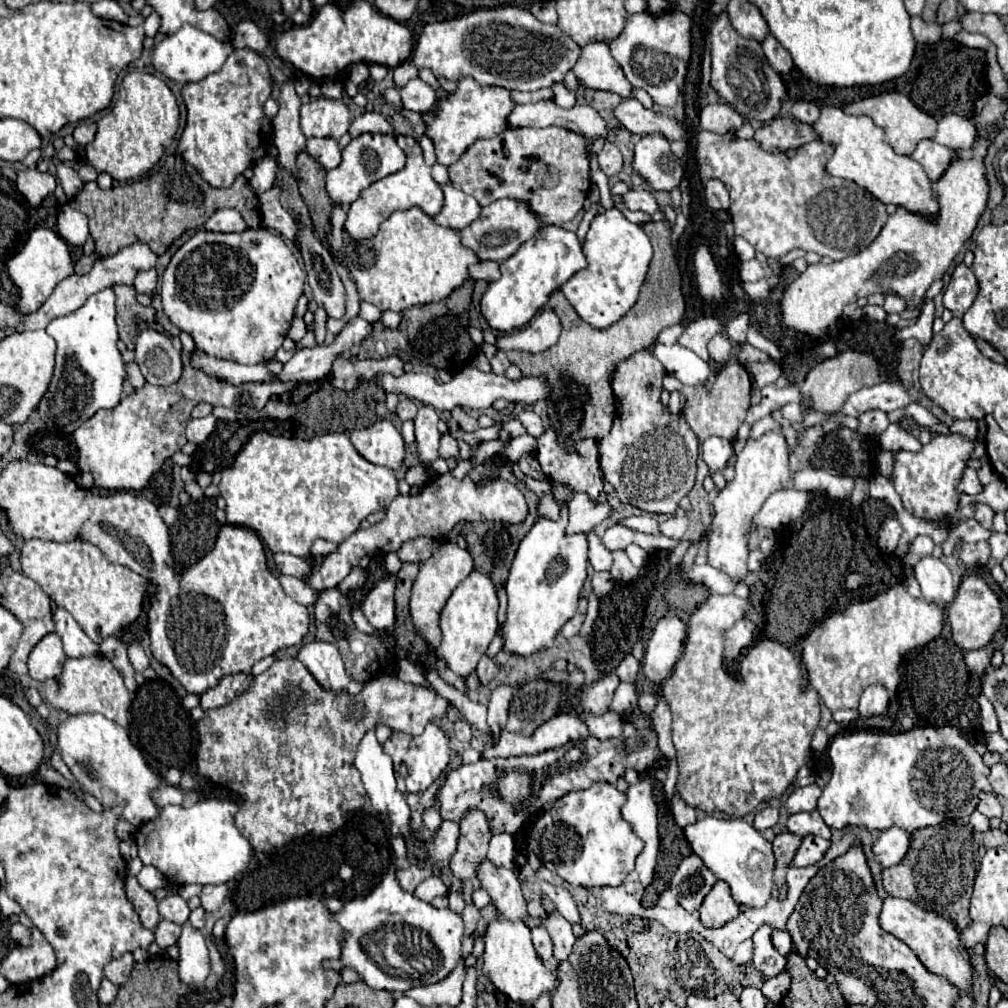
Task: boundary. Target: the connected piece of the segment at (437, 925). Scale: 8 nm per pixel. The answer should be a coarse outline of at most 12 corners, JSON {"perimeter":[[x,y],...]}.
{"perimeter":[[393,869],[335,913],[341,959],[373,989],[439,983],[461,915],[403,891]]}

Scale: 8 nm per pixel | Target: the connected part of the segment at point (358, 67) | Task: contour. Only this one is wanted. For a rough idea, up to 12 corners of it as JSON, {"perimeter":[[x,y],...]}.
{"perimeter":[[365,63],[351,65],[349,75],[355,85],[369,79]]}

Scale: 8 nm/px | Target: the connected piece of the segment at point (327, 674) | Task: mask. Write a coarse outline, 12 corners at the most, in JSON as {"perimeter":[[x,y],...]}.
{"perimeter":[[305,643],[297,659],[321,687],[361,691],[333,643]]}

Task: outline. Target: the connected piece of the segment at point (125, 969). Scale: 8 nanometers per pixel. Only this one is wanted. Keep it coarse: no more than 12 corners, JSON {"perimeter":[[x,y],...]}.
{"perimeter":[[133,955],[105,965],[105,977],[119,987],[129,979]]}

